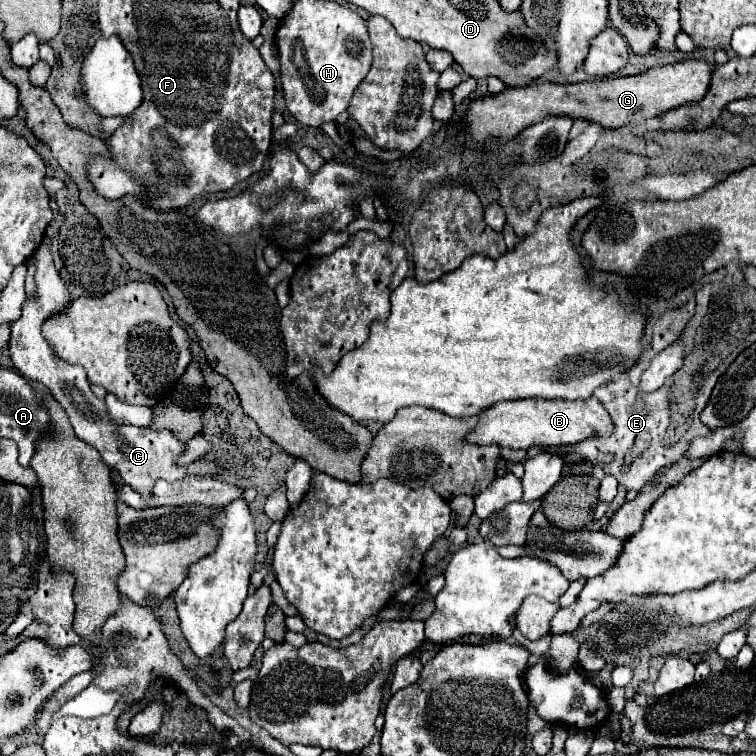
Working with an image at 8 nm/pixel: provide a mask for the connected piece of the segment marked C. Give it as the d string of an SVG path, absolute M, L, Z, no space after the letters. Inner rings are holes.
M50 239L42 241L38 251L34 253L34 259L36 259L38 301L26 301L22 307L22 317L10 325L10 331L12 331L10 333L10 359L14 363L14 367L24 377L40 381L50 389L54 399L62 405L70 417L70 423L72 423L76 435L82 441L86 441L88 445L92 445L100 453L102 461L106 465L110 465L112 469L116 469L120 473L120 477L126 483L130 483L130 487L134 487L140 495L148 497L152 485L158 479L172 483L172 481L178 481L186 475L206 477L206 475L216 473L216 465L212 461L200 461L198 459L198 461L190 463L188 467L176 465L178 455L184 451L184 443L178 441L168 429L152 431L148 427L134 427L130 423L122 423L122 425L112 423L112 419L108 417L105 401L98 399L92 392L84 368L70 365L64 359L56 357L54 349L42 337L42 323L48 317L52 317L56 311L60 311L64 305L68 305L70 295L68 295L68 289L66 289L64 281L60 279L54 263L52 263Z

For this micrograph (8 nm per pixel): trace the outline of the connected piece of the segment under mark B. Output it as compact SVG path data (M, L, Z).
M596 397L584 399L584 401L548 401L548 399L520 399L520 401L500 401L494 407L486 409L478 417L478 425L468 433L468 441L480 443L480 445L500 445L500 447L510 447L510 449L530 449L534 445L538 447L558 447L558 445L574 445L580 443L588 437L608 437L614 431L614 423L608 415L608 411L602 407L602 403Z

